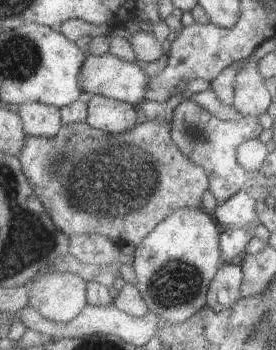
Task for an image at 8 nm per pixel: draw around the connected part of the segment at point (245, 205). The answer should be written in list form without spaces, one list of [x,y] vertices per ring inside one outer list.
[[[244,191],[236,193],[226,204],[217,205],[213,211],[214,218],[230,227],[249,228],[257,223],[258,201]]]

